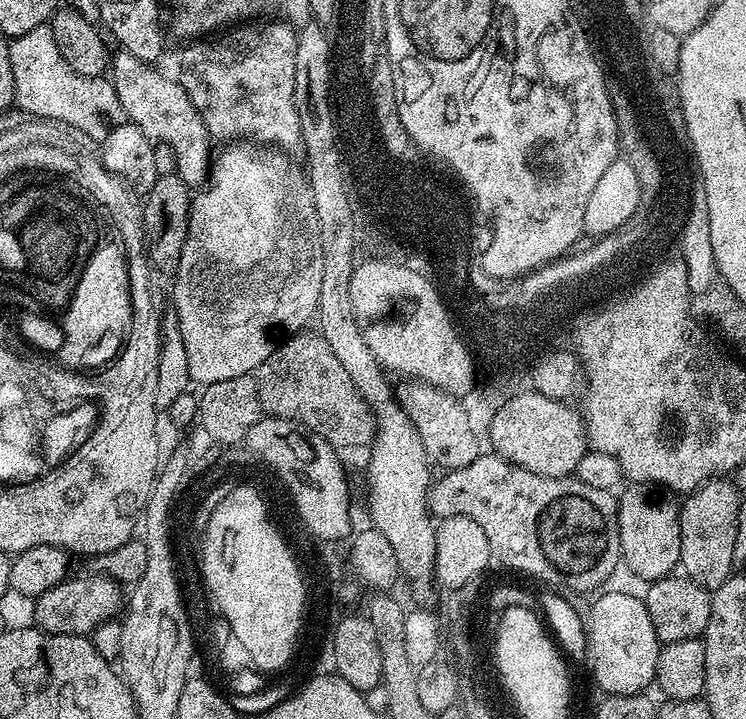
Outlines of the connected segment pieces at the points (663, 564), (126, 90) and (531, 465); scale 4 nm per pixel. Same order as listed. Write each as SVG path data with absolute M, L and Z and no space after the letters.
M628 486L624 493L619 493L616 509L618 510L618 534L620 535L620 555L623 567L628 567L636 576L641 576L644 582L661 580L664 576L673 575L680 563L680 510L671 495L648 486Z
M123 50L117 53L110 60L110 79L127 123L138 125L148 140L166 145L176 157L175 175L180 176L189 189L199 189L208 178L214 141L194 102L190 102L179 79L163 76L156 66L134 58L134 54Z
M521 396L498 413L491 430L503 460L530 470L530 474L550 478L571 477L575 473L580 452L583 451L583 436L576 416L567 408L540 399L540 396Z

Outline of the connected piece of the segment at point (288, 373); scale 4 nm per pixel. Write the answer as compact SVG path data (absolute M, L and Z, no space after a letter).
M301 330L277 343L270 358L256 369L260 407L267 415L298 422L337 450L367 449L375 438L375 414L346 374L345 367L338 362L329 343L315 331L308 331Z

